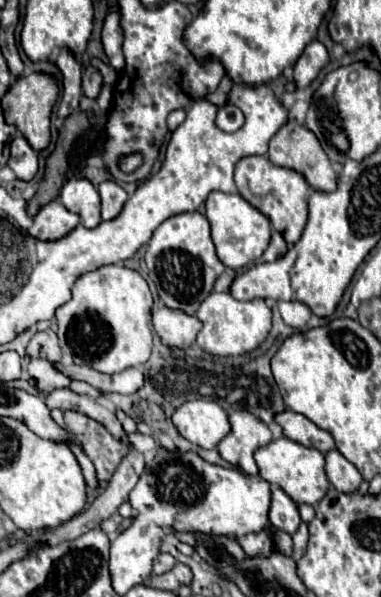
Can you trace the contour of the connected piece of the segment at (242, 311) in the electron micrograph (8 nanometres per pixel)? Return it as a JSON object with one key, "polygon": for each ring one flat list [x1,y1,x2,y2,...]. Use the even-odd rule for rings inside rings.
{"polygon":[[210,293,210,297,200,305,196,317,202,321,202,329,198,333,198,345,210,355,244,355,254,351,270,333,272,313,264,299,238,301,230,293]]}

